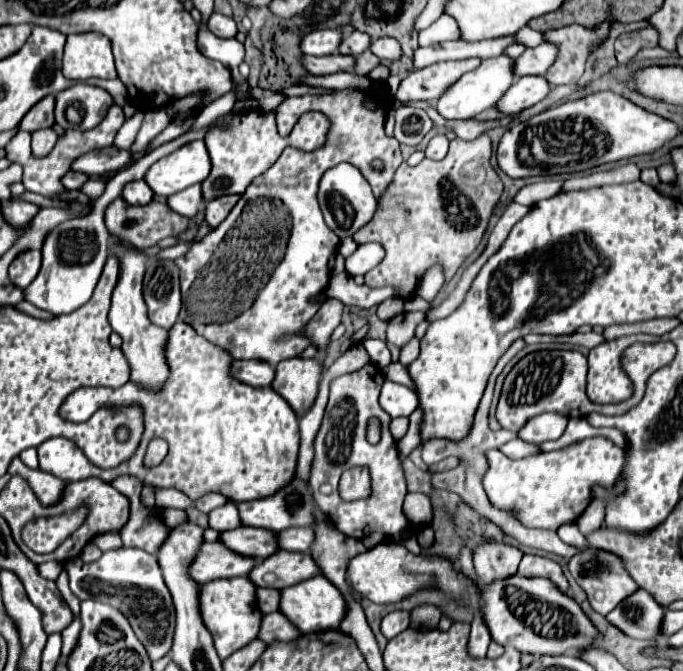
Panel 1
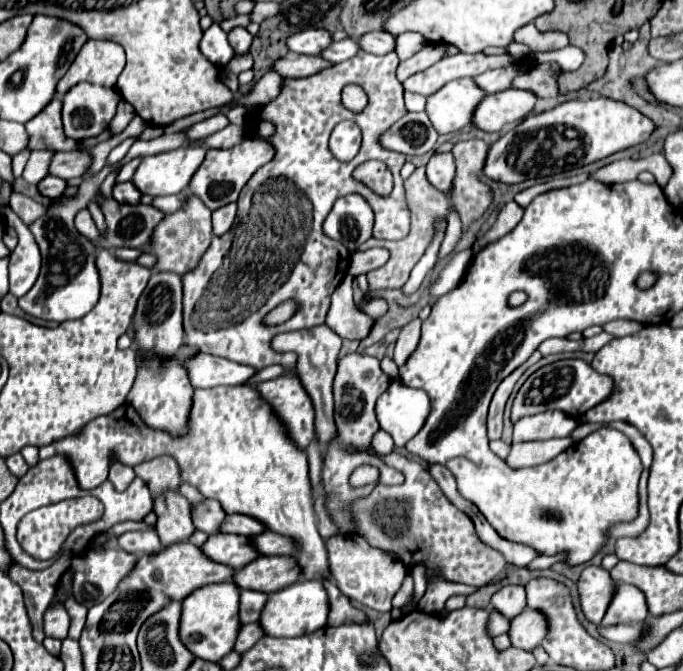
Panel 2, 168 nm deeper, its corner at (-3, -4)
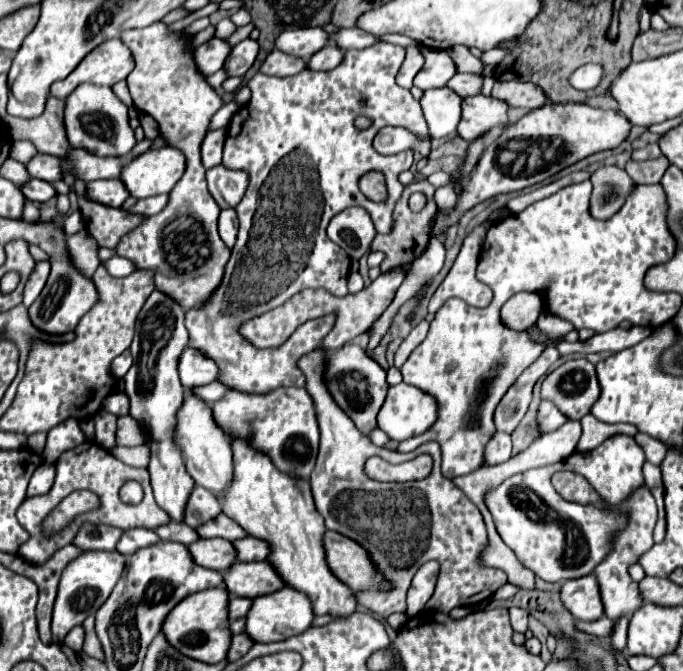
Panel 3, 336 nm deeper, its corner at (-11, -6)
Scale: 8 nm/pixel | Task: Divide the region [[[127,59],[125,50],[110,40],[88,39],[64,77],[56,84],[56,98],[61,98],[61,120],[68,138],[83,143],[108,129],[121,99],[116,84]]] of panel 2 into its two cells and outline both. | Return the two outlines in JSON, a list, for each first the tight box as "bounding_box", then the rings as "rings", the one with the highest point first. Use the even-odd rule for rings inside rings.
[{"bounding_box":[56,39,127,98],"rings":[[[88,39],[64,77],[56,84],[56,98],[62,98],[79,82],[116,89],[127,59],[125,50],[110,40]]]},{"bounding_box":[61,82,121,143],"rings":[[[79,82],[61,98],[63,105],[61,120],[64,133],[68,138],[81,143],[87,138],[94,138],[94,136],[102,134],[111,125],[120,99],[121,95],[116,89],[104,88],[104,86],[90,82]]]}]

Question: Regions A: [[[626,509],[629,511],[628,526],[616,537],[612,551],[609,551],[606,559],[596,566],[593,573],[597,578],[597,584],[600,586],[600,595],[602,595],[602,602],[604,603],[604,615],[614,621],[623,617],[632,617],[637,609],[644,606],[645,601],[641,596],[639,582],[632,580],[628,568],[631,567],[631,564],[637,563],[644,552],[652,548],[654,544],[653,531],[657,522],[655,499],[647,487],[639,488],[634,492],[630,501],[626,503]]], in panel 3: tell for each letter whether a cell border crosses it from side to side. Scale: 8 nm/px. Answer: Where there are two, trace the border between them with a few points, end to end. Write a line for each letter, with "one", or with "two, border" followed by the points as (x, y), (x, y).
A: one

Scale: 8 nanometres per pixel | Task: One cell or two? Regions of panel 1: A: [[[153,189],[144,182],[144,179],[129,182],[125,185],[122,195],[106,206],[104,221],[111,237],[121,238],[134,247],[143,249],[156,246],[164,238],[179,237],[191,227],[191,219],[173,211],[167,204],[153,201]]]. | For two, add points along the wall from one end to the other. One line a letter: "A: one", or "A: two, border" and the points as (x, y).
A: two, border (121, 195), (128, 203), (133, 205), (142, 205), (152, 201)

